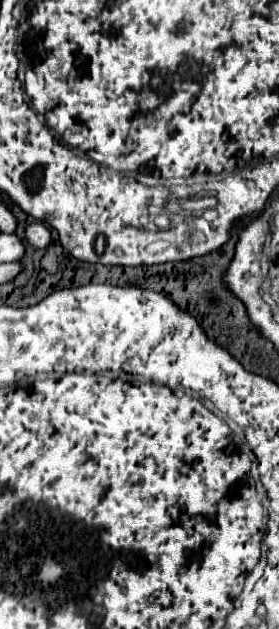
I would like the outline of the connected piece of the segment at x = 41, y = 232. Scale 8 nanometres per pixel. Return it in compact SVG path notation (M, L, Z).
M33 222L25 230L25 238L35 248L47 248L49 242L51 242L51 232L49 232L49 228L43 222Z

